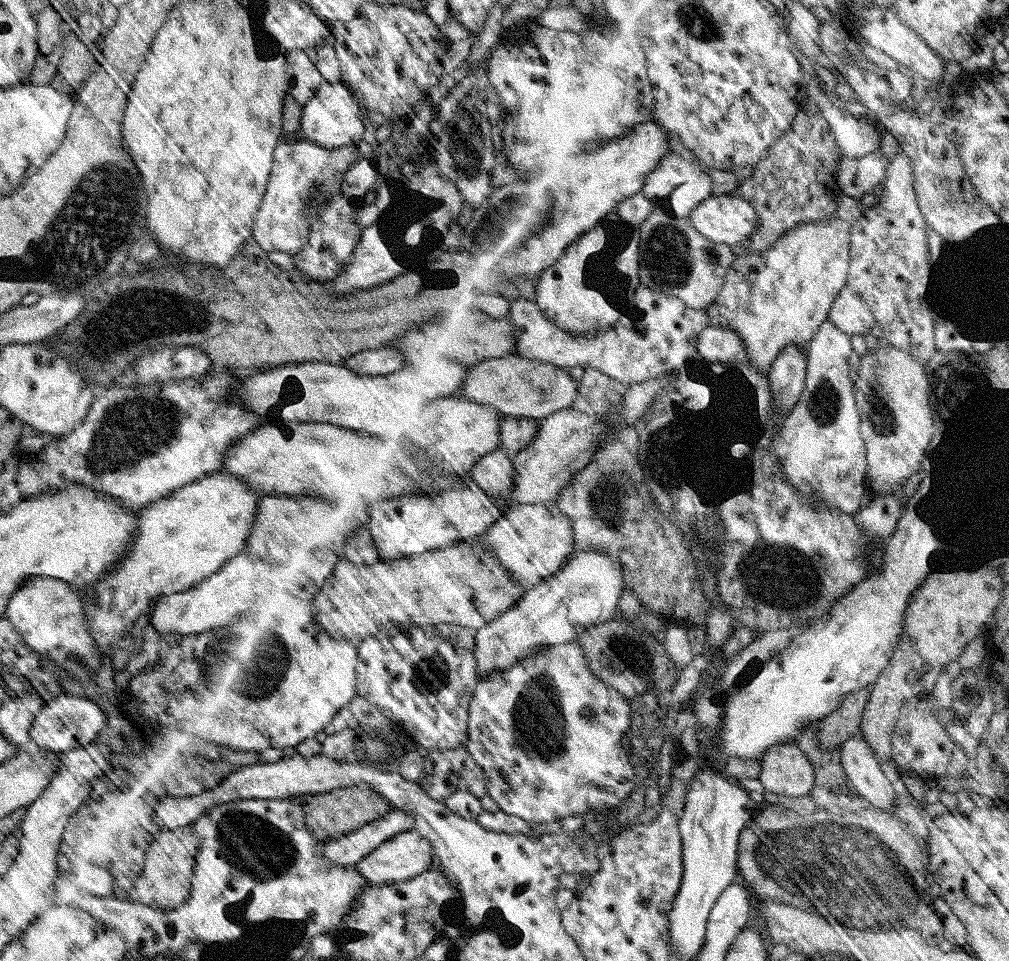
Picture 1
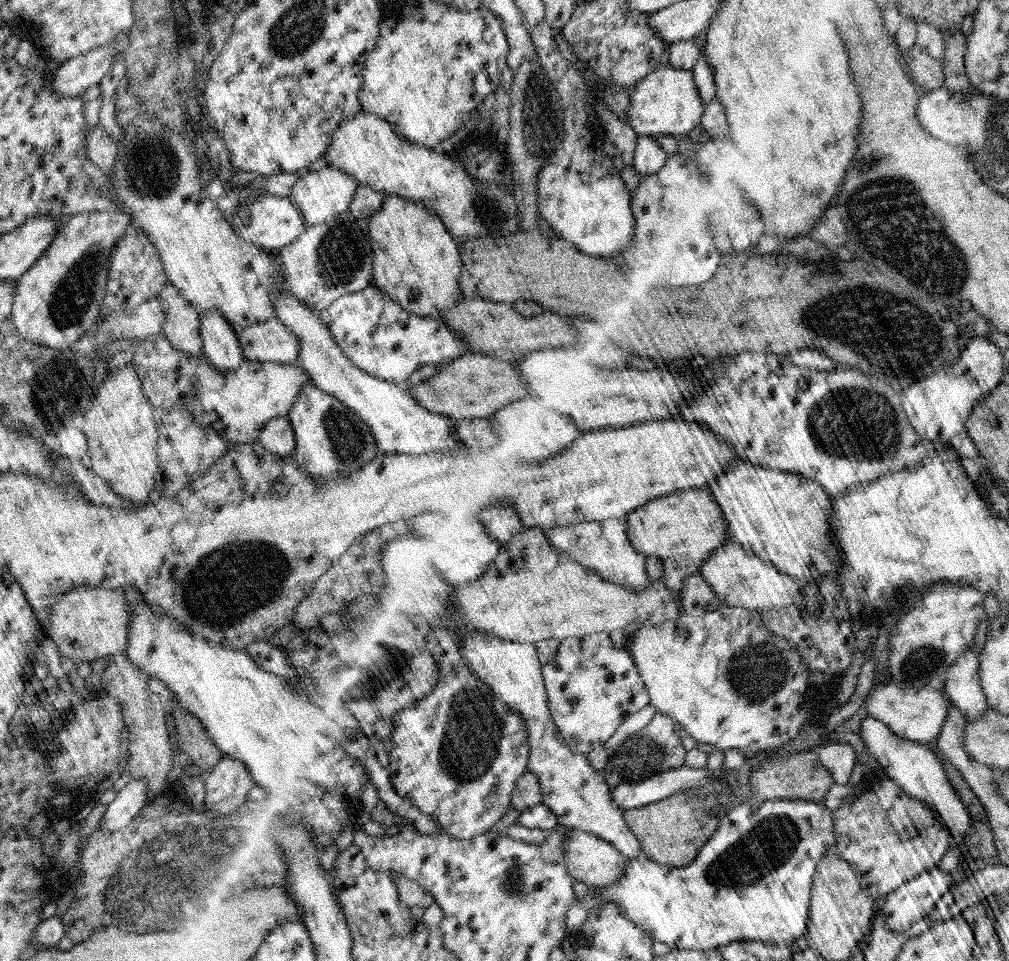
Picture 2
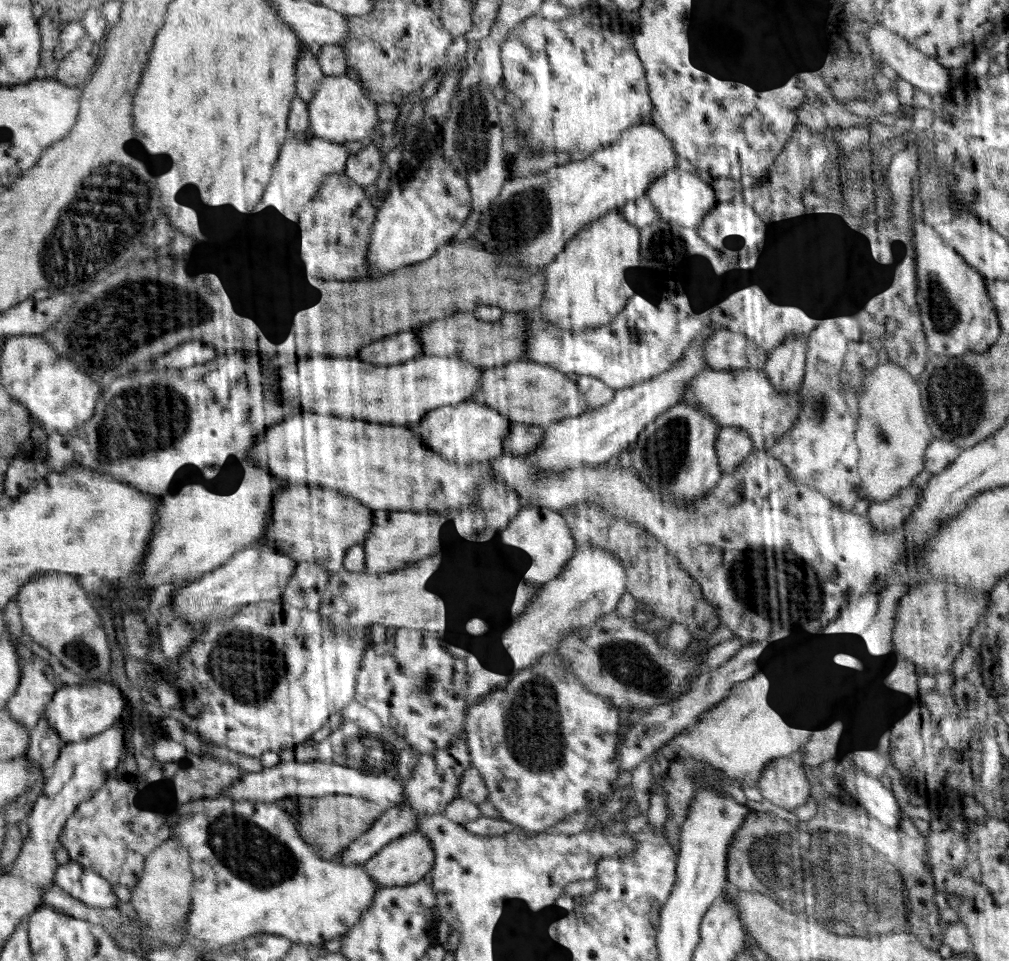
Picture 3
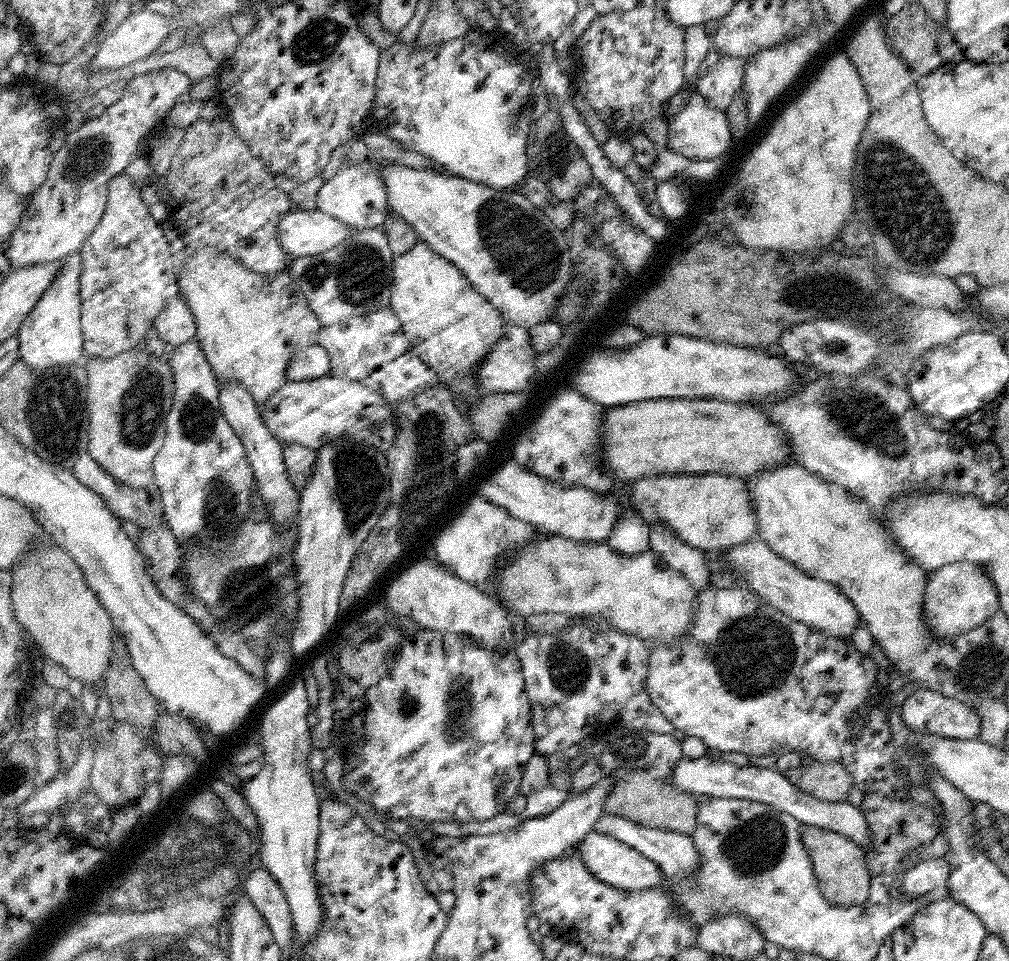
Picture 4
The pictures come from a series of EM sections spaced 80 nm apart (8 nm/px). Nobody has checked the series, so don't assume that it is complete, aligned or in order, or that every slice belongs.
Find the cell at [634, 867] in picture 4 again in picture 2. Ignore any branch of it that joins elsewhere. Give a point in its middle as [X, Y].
[587, 859]

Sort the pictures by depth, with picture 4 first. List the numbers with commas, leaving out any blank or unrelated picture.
4, 1, 3, 2

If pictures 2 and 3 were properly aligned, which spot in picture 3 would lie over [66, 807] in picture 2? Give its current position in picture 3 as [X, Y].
[946, 813]

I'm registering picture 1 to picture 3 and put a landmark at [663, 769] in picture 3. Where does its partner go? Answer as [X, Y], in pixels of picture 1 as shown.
[667, 762]

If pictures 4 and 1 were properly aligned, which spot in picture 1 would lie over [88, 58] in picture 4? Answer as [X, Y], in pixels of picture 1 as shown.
[927, 48]

